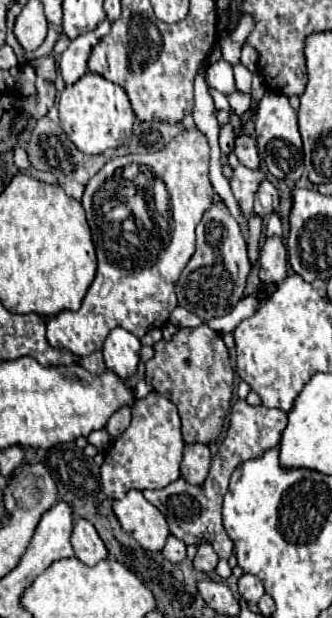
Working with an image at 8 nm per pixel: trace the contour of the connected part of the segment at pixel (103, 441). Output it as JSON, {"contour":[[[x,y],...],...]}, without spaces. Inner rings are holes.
{"contour":[[[106,429],[92,431],[86,439],[88,439],[88,443],[90,443],[90,445],[94,445],[100,453],[104,453],[104,451],[110,447],[110,443],[112,443],[112,437],[108,435],[108,431],[106,431]]]}

